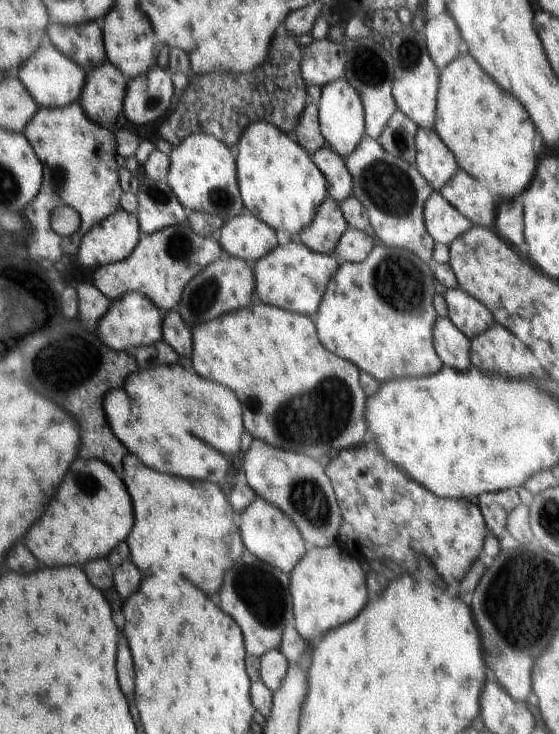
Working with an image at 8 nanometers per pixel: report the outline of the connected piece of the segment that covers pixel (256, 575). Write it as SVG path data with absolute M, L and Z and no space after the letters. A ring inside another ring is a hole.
M258 560L258 564L254 566L244 566L245 563L238 562L242 566L234 565L226 574L224 574L224 584L220 590L220 608L230 614L236 624L240 626L242 636L244 637L244 644L246 654L261 657L264 653L272 649L278 649L281 643L283 630L286 625L293 622L293 600L290 592L290 575Z

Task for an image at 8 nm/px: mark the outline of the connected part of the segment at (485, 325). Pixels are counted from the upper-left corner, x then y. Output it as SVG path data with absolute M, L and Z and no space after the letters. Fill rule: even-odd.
M461 288L443 289L449 319L469 339L482 334L495 323L490 311L477 299Z

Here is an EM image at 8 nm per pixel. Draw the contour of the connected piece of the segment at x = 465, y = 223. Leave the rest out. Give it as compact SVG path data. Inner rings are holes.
M432 192L424 204L426 230L434 242L452 244L471 226L471 222L456 210L439 192Z

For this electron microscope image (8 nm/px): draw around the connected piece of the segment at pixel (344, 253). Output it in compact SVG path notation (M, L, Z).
M348 227L339 238L334 256L338 260L359 263L368 258L368 254L374 248L374 240L365 232Z

